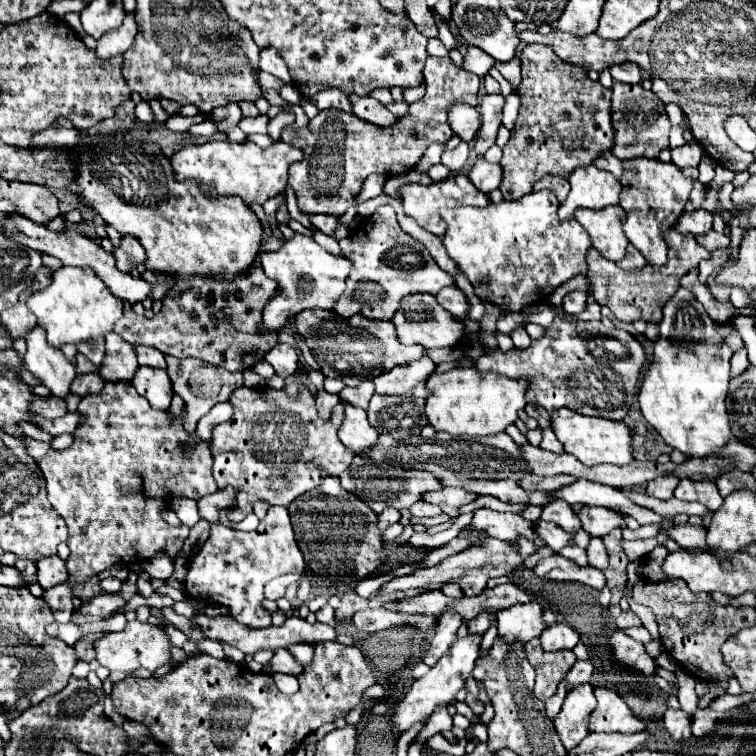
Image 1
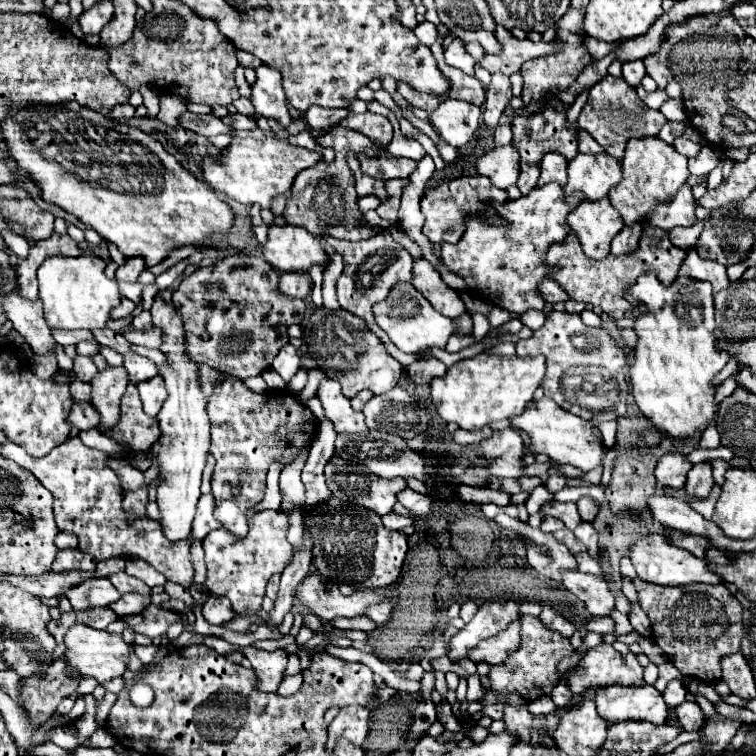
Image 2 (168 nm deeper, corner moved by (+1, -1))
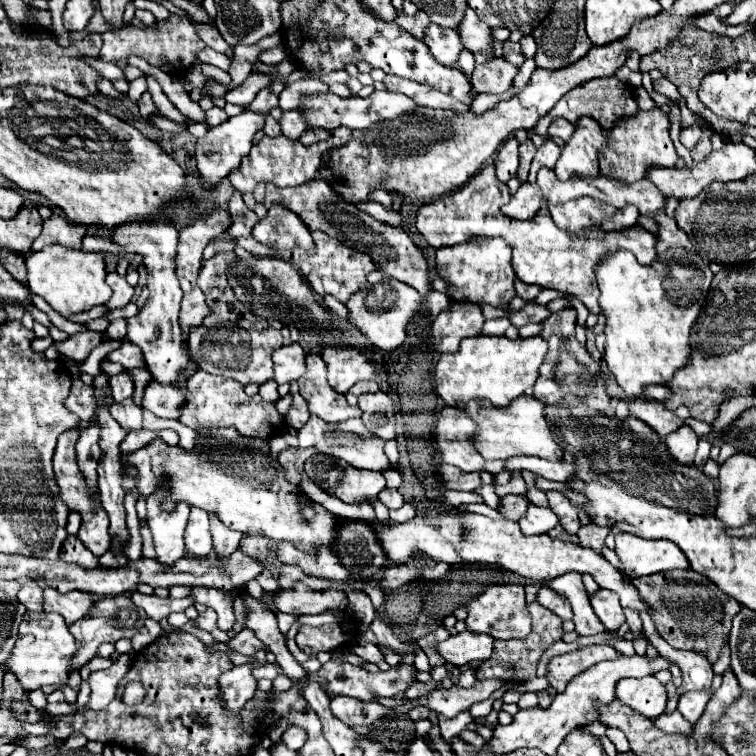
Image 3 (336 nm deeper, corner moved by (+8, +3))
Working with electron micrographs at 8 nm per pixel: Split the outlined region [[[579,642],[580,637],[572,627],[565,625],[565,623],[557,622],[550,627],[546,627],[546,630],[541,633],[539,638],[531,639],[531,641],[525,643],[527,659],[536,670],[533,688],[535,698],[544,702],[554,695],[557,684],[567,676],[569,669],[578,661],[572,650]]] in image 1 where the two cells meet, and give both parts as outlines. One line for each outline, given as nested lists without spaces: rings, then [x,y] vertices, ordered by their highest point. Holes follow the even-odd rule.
[[[557,622],[546,627],[546,630],[539,636],[539,642],[543,651],[573,650],[573,647],[580,642],[580,637],[569,625]]]
[[[539,638],[525,643],[525,651],[536,670],[533,693],[535,698],[544,702],[554,695],[557,684],[567,676],[569,669],[578,661],[577,657],[572,650],[543,651]]]

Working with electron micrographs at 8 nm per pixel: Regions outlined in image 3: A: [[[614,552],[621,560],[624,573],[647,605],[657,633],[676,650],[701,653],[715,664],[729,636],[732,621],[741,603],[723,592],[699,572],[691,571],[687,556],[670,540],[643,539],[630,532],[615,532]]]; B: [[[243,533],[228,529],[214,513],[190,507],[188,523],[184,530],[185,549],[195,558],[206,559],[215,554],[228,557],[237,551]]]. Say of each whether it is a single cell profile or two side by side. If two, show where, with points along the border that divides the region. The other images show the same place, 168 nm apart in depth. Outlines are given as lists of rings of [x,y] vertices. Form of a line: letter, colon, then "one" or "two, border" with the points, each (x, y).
A: two, border (690, 569), (659, 571), (654, 574), (633, 577), (629, 580)
B: two, border (210, 513), (209, 530), (213, 553)

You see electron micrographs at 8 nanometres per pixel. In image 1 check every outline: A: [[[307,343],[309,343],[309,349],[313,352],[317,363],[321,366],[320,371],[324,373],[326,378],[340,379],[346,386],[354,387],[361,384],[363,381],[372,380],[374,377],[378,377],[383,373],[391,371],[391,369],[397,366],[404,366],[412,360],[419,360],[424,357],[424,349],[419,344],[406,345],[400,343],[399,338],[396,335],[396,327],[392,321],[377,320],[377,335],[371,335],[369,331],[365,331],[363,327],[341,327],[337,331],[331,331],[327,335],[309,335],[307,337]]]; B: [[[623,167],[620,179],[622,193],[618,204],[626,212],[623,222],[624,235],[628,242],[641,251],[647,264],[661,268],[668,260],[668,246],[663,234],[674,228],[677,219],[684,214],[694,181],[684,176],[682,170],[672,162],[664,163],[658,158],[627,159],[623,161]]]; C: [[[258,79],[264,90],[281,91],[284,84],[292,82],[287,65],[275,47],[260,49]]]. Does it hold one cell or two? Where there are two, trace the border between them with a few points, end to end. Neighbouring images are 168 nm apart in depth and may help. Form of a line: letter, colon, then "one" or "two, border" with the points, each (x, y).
A: one
B: one
C: two, border (259, 70), (278, 77), (284, 83)

